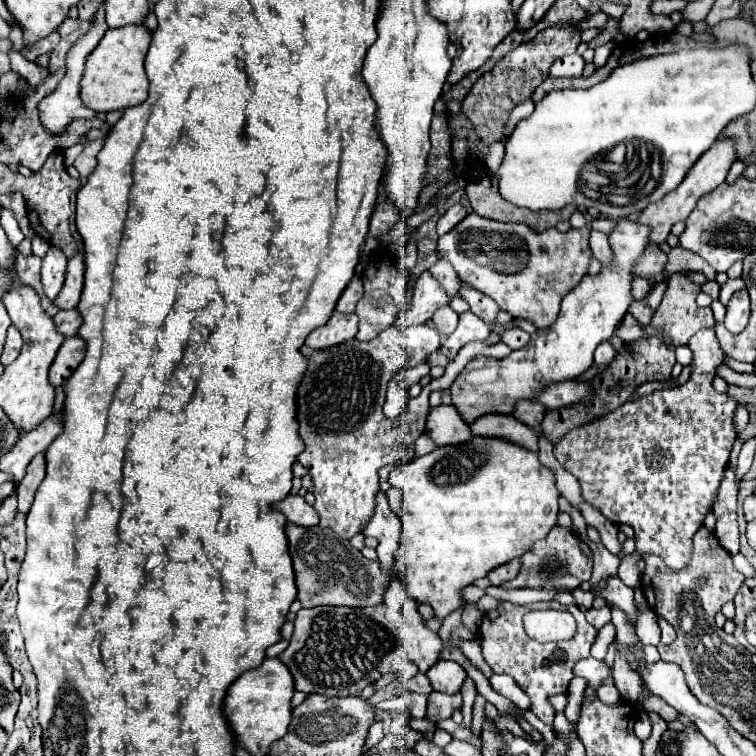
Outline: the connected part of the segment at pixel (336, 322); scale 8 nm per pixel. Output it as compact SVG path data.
M334 311L326 325L314 329L308 335L306 345L312 347L312 349L334 347L338 343L352 339L356 335L356 331L358 331L358 317L356 315L344 315L344 313Z

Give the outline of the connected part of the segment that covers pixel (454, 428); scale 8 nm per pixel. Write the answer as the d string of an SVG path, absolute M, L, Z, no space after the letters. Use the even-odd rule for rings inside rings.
M440 405L430 411L426 421L426 435L436 443L436 447L462 445L472 441L472 431L462 423L458 411L452 405Z

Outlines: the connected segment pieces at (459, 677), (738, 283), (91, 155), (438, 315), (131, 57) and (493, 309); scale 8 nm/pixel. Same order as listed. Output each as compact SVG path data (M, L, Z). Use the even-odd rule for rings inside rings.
M444 659L438 661L426 675L434 691L448 693L448 695L458 693L466 679L466 671L456 661L444 661Z
M729 278L728 281L726 281L722 287L720 287L720 301L726 305L726 303L730 301L732 293L734 293L734 291L739 291L742 289L747 289L745 281L742 281L741 278Z
M88 139L88 141L84 143L82 153L76 157L74 167L80 171L80 177L82 177L82 179L92 173L94 165L96 165L96 155L98 155L98 151L102 149L102 143L104 143L102 139L96 139L96 141L90 141L90 139Z
M450 305L440 307L440 311L434 311L434 319L432 319L434 327L442 333L442 335L450 335L456 325L458 325L458 313L452 311Z
M128 25L122 29L108 29L98 47L88 55L80 79L80 99L86 107L98 113L124 111L148 97L148 77L144 71L144 57L150 47L150 31L144 25Z
M462 283L460 297L470 305L470 311L476 313L482 321L494 323L496 313L498 313L498 305L488 295L482 295L480 291L474 291L474 287L470 287L468 283Z

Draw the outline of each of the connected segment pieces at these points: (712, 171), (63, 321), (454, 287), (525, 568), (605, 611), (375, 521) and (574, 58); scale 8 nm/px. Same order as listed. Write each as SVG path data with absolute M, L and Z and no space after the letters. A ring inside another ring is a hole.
M722 139L718 143L714 143L714 147L710 147L710 151L706 151L706 155L702 155L702 159L698 159L698 163L694 163L694 167L686 173L686 179L674 189L670 191L670 195L666 195L662 201L656 201L656 203L650 203L640 215L638 215L638 223L650 227L650 243L664 243L666 237L670 235L670 227L678 221L684 221L692 209L696 207L696 201L714 191L718 185L724 183L726 175L728 175L728 169L730 165L734 163L734 143L730 139Z
M70 309L70 311L58 311L54 317L54 323L56 323L56 331L64 337L72 337L76 335L78 327L82 325L82 317L76 309Z
M438 259L428 271L446 289L446 295L450 295L450 299L458 295L458 291L460 291L460 277L456 275L456 271L452 269L452 265L448 261Z
M556 525L546 535L546 539L534 543L534 547L522 555L522 569L518 577L502 583L500 589L508 591L508 589L518 589L518 587L528 587L528 589L546 589L546 591L552 591L552 589L574 591L576 587L580 587L580 583L590 579L590 573L592 573L590 547L584 541L578 543L578 537L574 535L572 529Z
M602 607L602 609L588 609L586 611L586 619L594 629L602 629L608 621L610 621L610 609Z
M378 491L378 495L376 495L376 511L374 511L374 517L370 519L368 527L364 529L364 535L372 535L380 541L380 545L376 547L378 561L380 561L382 571L386 571L386 575L390 575L394 551L398 549L398 543L400 543L400 519L390 511L384 491Z
M578 53L572 55L564 55L556 61L556 65L552 65L552 75L554 77L580 77L584 69L584 61Z

